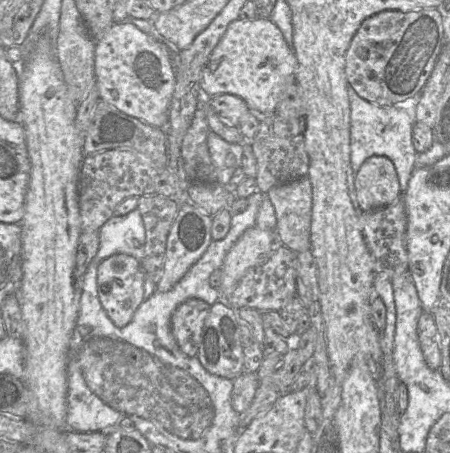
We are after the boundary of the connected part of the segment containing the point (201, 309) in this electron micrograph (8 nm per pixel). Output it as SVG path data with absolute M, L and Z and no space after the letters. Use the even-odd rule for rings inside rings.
M192 298L180 304L171 316L171 332L180 350L189 357L198 354L203 326L211 306Z

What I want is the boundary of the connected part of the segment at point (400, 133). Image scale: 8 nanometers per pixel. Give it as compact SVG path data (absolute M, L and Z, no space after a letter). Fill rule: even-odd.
M349 83L347 91L350 103L351 164L355 175L369 157L386 156L396 168L400 191L403 194L417 166L417 151L412 142L412 129L417 121L416 107L420 100L420 92L392 106L378 106L360 97Z

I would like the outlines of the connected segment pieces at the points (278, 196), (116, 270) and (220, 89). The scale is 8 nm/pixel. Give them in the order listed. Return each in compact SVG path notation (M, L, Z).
M308 176L277 185L266 196L275 209L279 243L295 253L311 250L312 185Z
M127 254L112 255L97 268L97 292L100 303L108 317L117 327L126 326L144 301L145 272L140 262Z
M257 17L253 20L237 19L231 22L219 43L213 49L203 68L201 75L201 89L207 97L221 94L232 94L245 101L249 110L262 114L276 113L278 101L288 86L295 80L297 60L293 50L287 45L278 26L269 18Z

